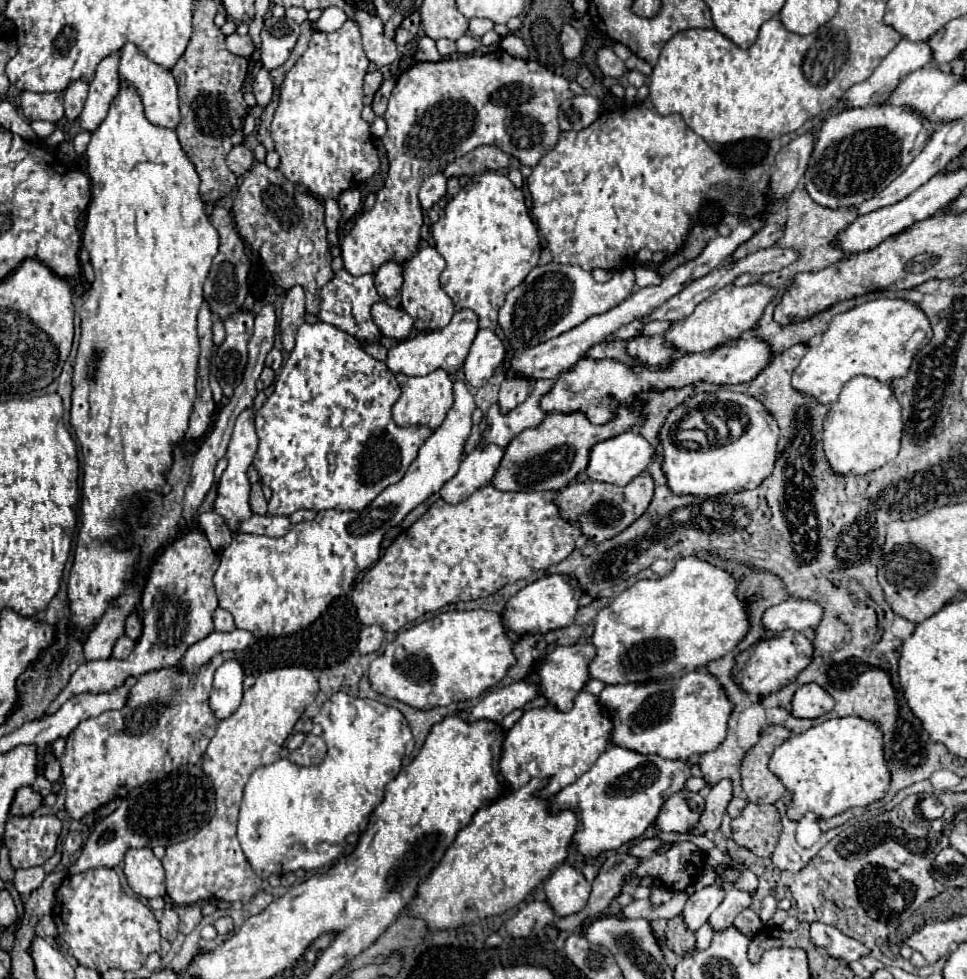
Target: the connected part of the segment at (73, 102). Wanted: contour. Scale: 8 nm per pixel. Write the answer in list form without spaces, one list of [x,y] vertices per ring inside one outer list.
[[[74,81],[64,91],[64,107],[66,107],[66,117],[70,121],[80,115],[84,101],[86,101],[86,95],[88,95],[88,83],[86,81]]]

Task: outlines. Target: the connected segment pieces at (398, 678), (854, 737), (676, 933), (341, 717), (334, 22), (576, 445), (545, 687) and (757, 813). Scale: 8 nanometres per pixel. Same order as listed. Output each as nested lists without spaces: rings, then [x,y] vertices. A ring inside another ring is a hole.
[[[446,611],[440,613],[434,619],[428,619],[420,625],[414,625],[410,629],[404,629],[396,635],[392,643],[386,645],[384,653],[378,655],[370,663],[368,679],[376,693],[386,695],[390,699],[398,699],[414,709],[434,709],[442,705],[450,705],[456,701],[468,701],[476,699],[482,691],[496,685],[516,663],[516,657],[512,655],[512,641],[508,639],[502,619],[498,613],[490,611]]]
[[[860,717],[828,719],[800,735],[792,735],[774,749],[768,767],[786,787],[790,821],[800,821],[810,811],[820,819],[830,819],[852,807],[866,807],[882,799],[890,785],[882,753],[882,731]]]
[[[682,915],[668,921],[666,927],[666,947],[676,955],[686,955],[696,949],[696,937],[692,931],[686,929]]]
[[[336,693],[322,705],[320,713],[312,719],[312,725],[310,733],[322,737],[328,747],[328,755],[320,765],[296,767],[288,759],[280,759],[272,765],[258,767],[244,787],[238,841],[246,861],[262,881],[270,875],[294,873],[298,869],[312,871],[334,863],[346,847],[346,837],[350,833],[366,831],[374,807],[378,807],[384,799],[386,783],[398,775],[402,759],[414,749],[414,739],[404,715],[398,709],[386,707],[374,699],[356,699],[346,693]]]
[[[328,7],[322,11],[322,17],[318,19],[318,31],[326,31],[326,33],[332,33],[332,31],[338,31],[342,27],[342,23],[346,21],[346,13],[338,7]]]
[[[630,405],[618,407],[616,417],[606,425],[592,425],[582,413],[548,413],[538,427],[522,431],[510,441],[490,485],[498,491],[560,491],[586,471],[592,445],[620,435],[638,423],[642,423],[642,417]]]
[[[576,643],[576,645],[570,645],[570,647],[556,647],[536,667],[538,693],[542,697],[546,697],[546,701],[552,707],[556,707],[558,711],[570,711],[576,693],[580,693],[582,687],[586,685],[586,681],[590,679],[590,675],[588,675],[588,663],[590,663],[590,659],[594,655],[596,655],[596,649],[594,649],[592,643]]]
[[[748,803],[742,815],[732,819],[732,839],[758,857],[772,855],[780,831],[780,815],[774,805]]]

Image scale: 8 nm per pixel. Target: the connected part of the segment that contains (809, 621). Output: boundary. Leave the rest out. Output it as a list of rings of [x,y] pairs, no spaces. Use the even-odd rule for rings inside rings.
[[[788,599],[780,605],[766,609],[766,615],[762,615],[762,627],[772,633],[780,633],[786,629],[802,633],[814,629],[820,623],[820,619],[822,607],[818,603]]]

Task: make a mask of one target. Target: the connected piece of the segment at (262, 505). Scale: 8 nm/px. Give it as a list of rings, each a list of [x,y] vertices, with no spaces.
[[[254,483],[252,491],[250,491],[250,509],[256,515],[264,515],[266,513],[266,497],[264,497],[264,493],[262,493],[258,483]]]

